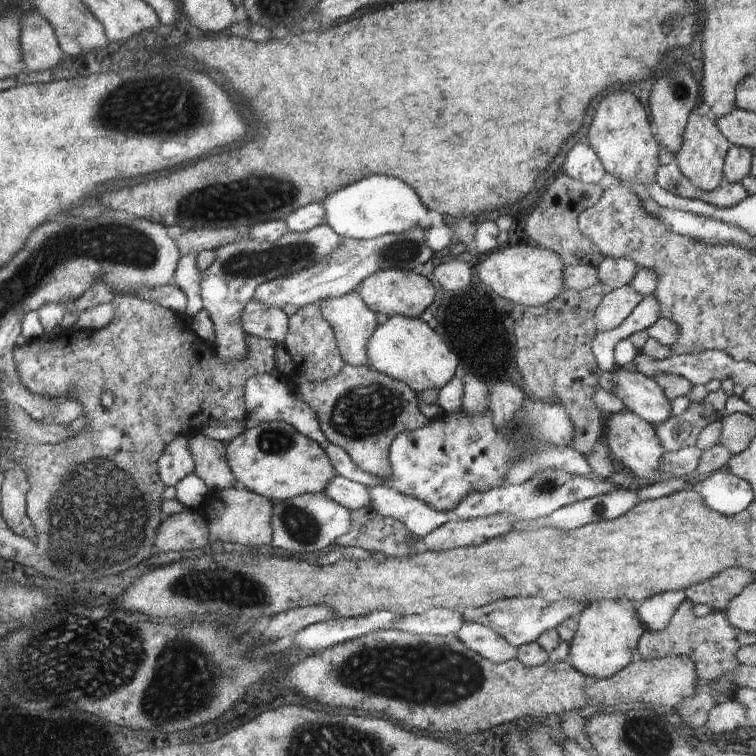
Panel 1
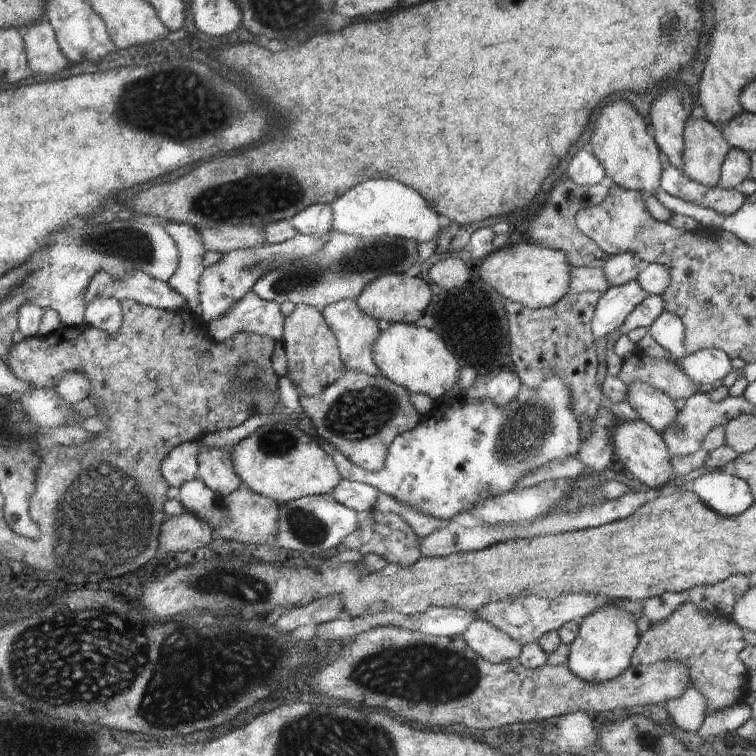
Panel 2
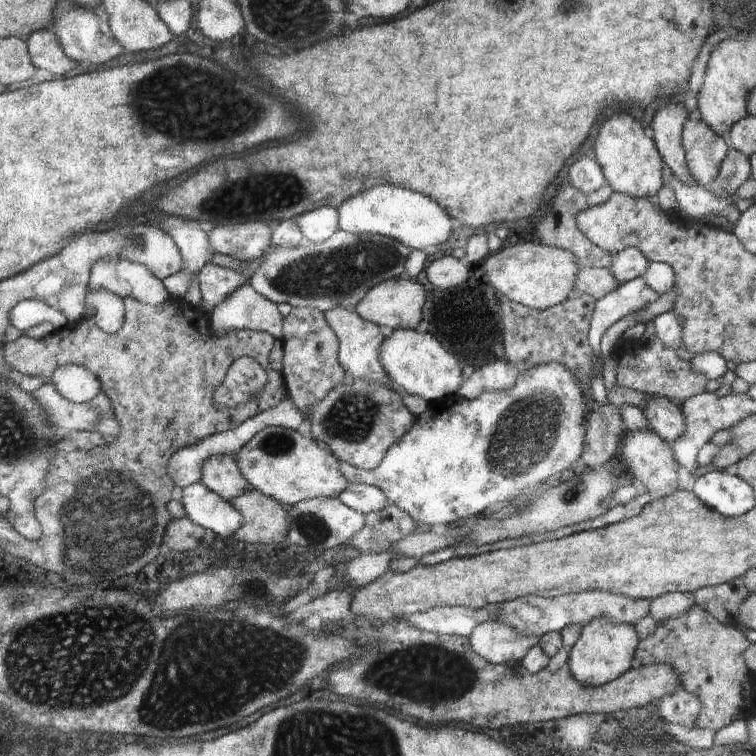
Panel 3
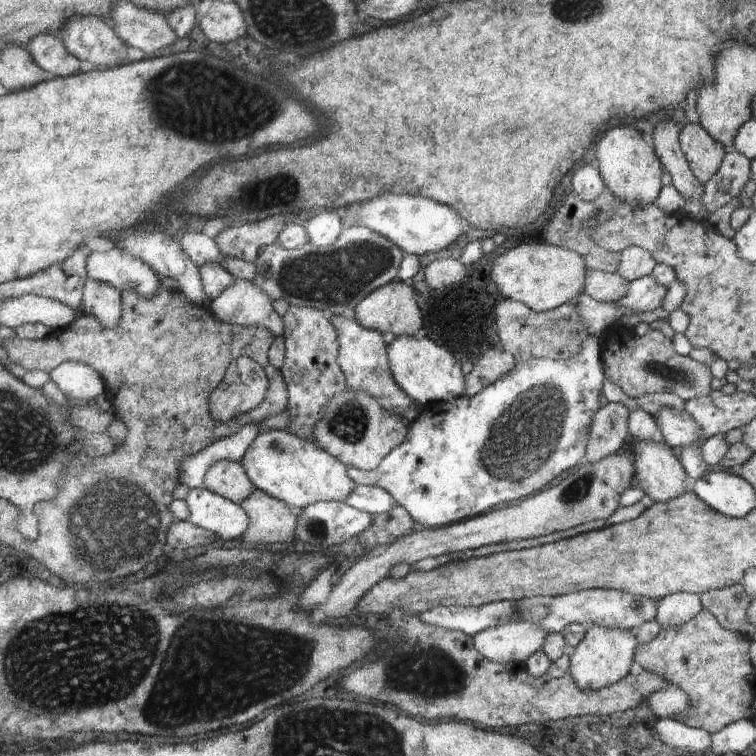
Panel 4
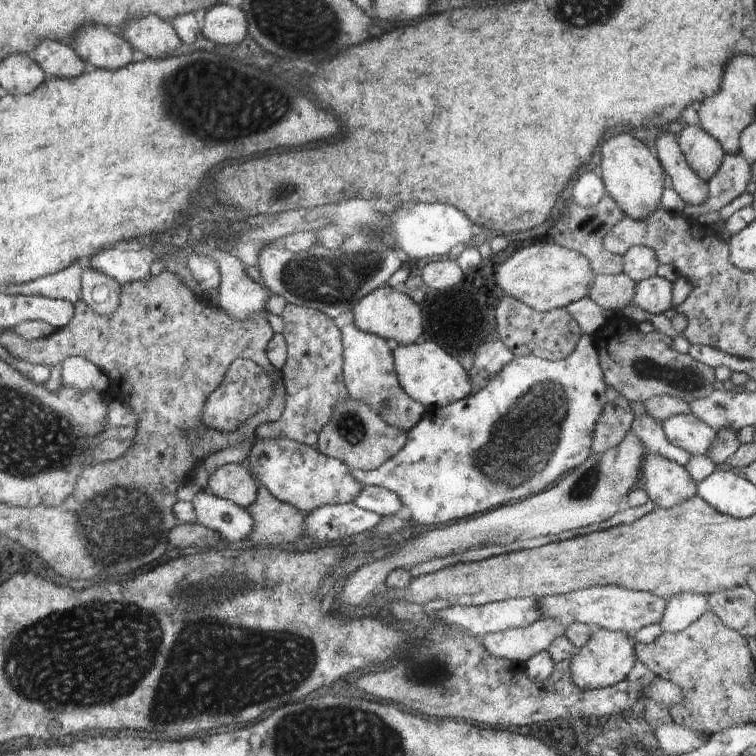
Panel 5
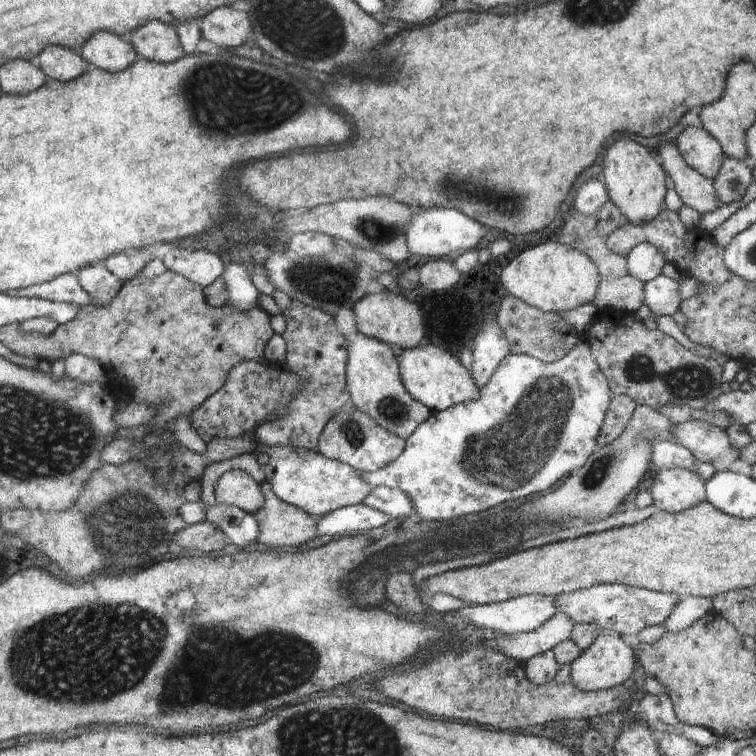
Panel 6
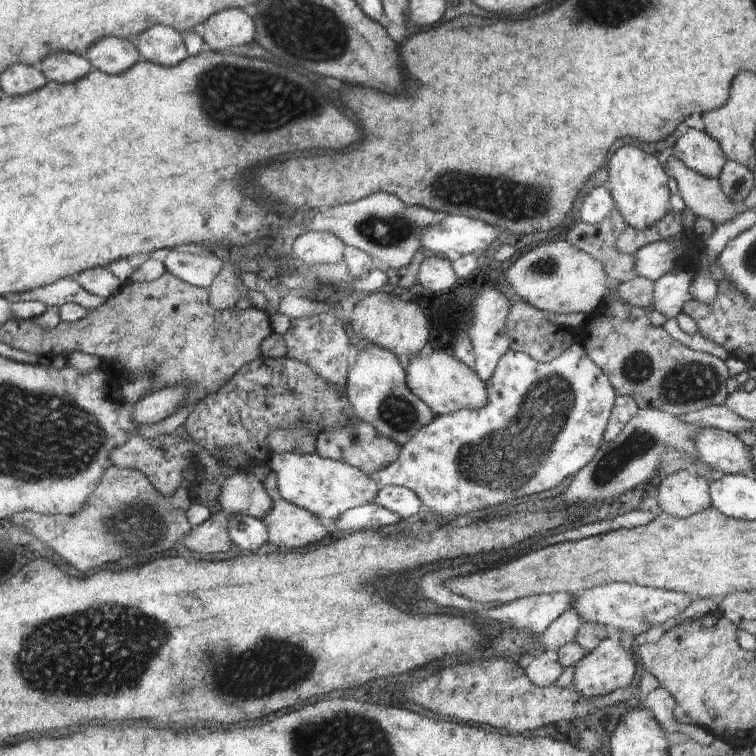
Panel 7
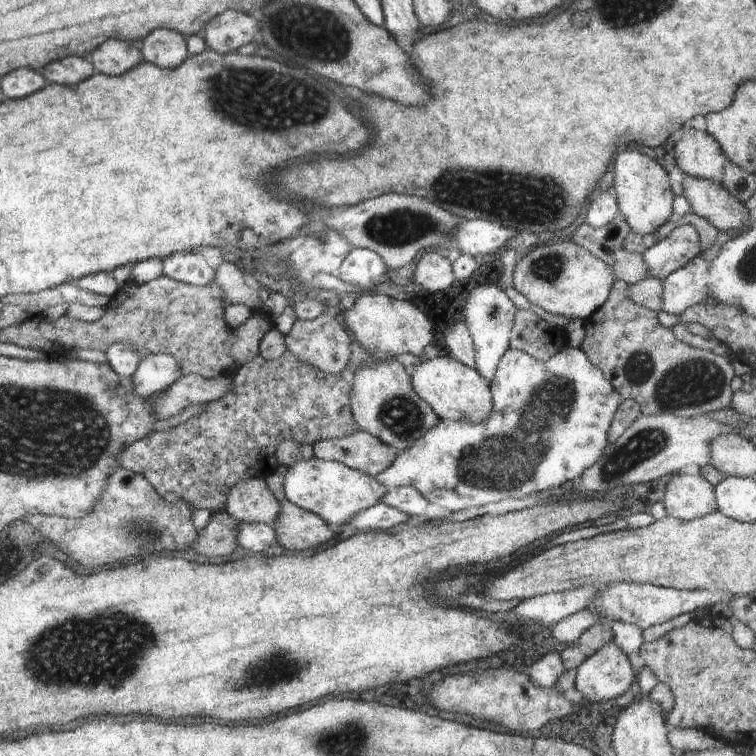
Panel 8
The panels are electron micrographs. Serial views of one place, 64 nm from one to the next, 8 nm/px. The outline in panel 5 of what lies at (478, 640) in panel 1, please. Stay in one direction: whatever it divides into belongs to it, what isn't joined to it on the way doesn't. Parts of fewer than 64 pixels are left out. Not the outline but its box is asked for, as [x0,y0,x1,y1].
[478,618,566,665]

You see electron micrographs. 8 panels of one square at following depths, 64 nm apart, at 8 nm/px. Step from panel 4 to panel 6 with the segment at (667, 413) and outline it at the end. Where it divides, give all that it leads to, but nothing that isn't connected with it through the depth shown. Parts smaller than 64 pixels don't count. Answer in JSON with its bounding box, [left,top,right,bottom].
[672,422,740,472]

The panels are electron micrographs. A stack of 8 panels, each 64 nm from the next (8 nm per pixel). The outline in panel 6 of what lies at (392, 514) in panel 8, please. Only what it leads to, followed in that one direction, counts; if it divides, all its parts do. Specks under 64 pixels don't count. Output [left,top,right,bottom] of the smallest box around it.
[318,504,391,536]

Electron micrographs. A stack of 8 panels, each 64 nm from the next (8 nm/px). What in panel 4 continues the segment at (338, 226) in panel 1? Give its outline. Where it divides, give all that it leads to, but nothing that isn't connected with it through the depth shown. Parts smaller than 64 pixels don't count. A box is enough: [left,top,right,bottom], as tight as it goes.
[341,192,465,257]

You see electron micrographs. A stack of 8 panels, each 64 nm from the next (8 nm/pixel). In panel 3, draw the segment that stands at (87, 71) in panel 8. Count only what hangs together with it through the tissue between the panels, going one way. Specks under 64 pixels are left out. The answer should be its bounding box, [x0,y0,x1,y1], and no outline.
[25,30,80,76]

